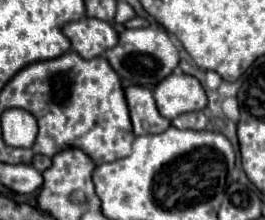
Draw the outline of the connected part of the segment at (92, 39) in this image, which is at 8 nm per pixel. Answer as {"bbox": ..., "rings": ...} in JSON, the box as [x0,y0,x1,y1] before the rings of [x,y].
{"bbox":[63,18,117,58],"rings":[[[81,18],[67,22],[63,34],[71,40],[71,48],[81,58],[95,58],[117,44],[117,32],[109,22],[97,18]]]}

